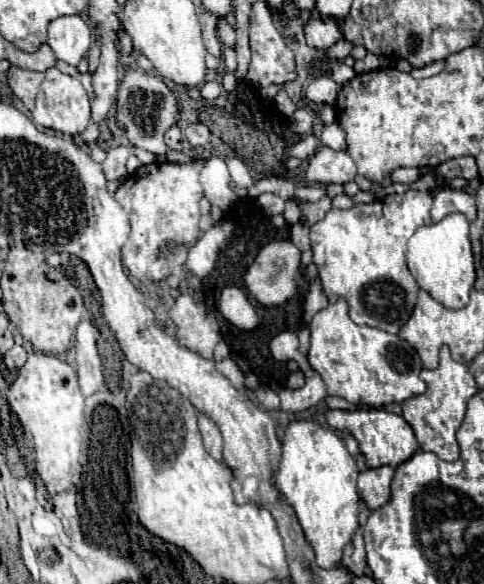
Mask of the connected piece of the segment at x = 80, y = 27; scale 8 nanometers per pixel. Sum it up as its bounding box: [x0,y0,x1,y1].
[48,16,92,66]

